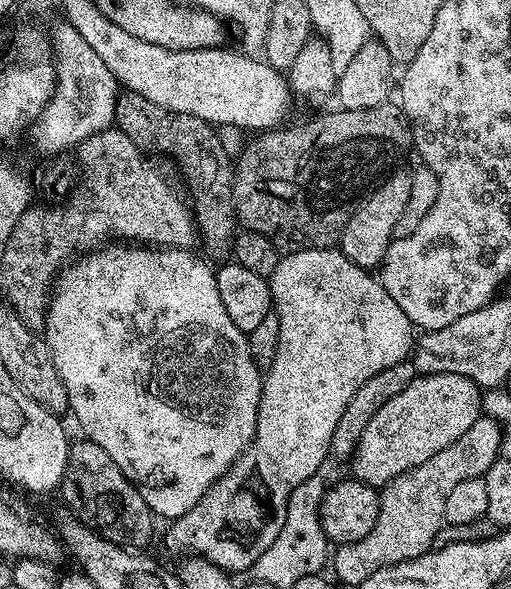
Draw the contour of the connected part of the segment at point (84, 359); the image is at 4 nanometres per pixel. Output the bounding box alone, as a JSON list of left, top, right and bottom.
[42,244,262,520]

